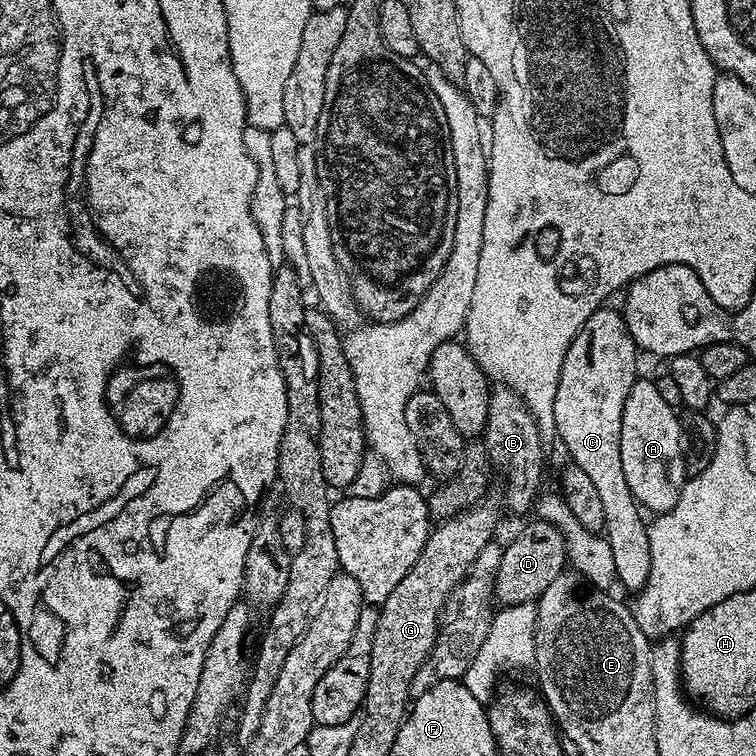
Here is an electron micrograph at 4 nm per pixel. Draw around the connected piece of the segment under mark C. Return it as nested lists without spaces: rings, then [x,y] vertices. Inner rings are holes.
[[[597,307],[596,311],[589,315],[582,330],[578,330],[574,342],[570,342],[570,350],[566,350],[562,374],[558,378],[558,394],[554,394],[554,422],[559,443],[564,443],[564,448],[568,451],[567,459],[580,466],[583,473],[591,479],[599,501],[602,502],[602,528],[606,533],[610,551],[614,553],[614,570],[619,587],[629,588],[629,593],[635,594],[643,588],[650,574],[650,538],[645,531],[645,521],[640,521],[642,509],[626,486],[626,474],[622,474],[622,410],[630,394],[630,386],[634,386],[638,378],[638,349],[632,341],[623,315],[617,309],[615,312],[608,307]]]

